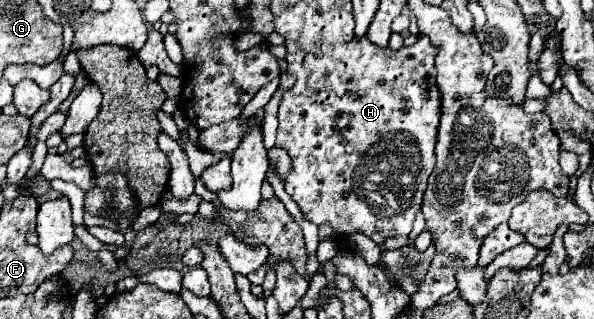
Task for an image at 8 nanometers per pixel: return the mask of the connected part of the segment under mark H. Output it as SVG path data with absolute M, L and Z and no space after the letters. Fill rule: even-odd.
M419 36L417 44L401 50L391 50L391 48L377 48L371 44L367 38L353 38L349 44L335 46L331 54L325 58L325 64L311 62L309 60L303 64L295 86L289 90L289 94L281 100L279 106L279 130L277 130L277 144L279 148L287 150L291 158L291 172L283 178L287 194L297 202L299 210L303 212L305 220L313 222L315 226L329 224L335 230L335 236L343 242L351 234L361 232L367 238L371 238L377 246L381 246L387 238L395 236L409 236L411 224L415 220L415 214L421 208L423 202L423 192L427 188L427 178L435 168L435 142L437 142L437 126L441 118L441 92L435 82L435 48L431 42L423 36Z

